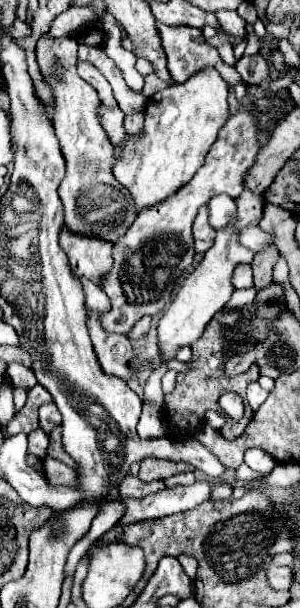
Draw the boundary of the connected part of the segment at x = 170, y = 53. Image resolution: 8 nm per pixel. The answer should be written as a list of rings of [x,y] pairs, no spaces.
[[[158,22],[158,30],[160,30],[160,36],[162,36],[162,48],[164,48],[166,60],[168,60],[168,72],[170,72],[170,76],[172,76],[172,80],[174,80],[176,84],[186,82],[192,74],[196,74],[196,72],[200,72],[200,70],[204,70],[204,68],[214,68],[214,70],[218,70],[218,72],[222,74],[222,78],[224,78],[230,86],[234,86],[236,82],[242,80],[240,74],[238,74],[232,66],[228,66],[228,64],[224,64],[224,62],[220,60],[216,48],[212,48],[212,46],[208,46],[208,44],[204,42],[200,28],[190,28],[190,26],[166,26],[166,24],[160,24],[160,22]]]

